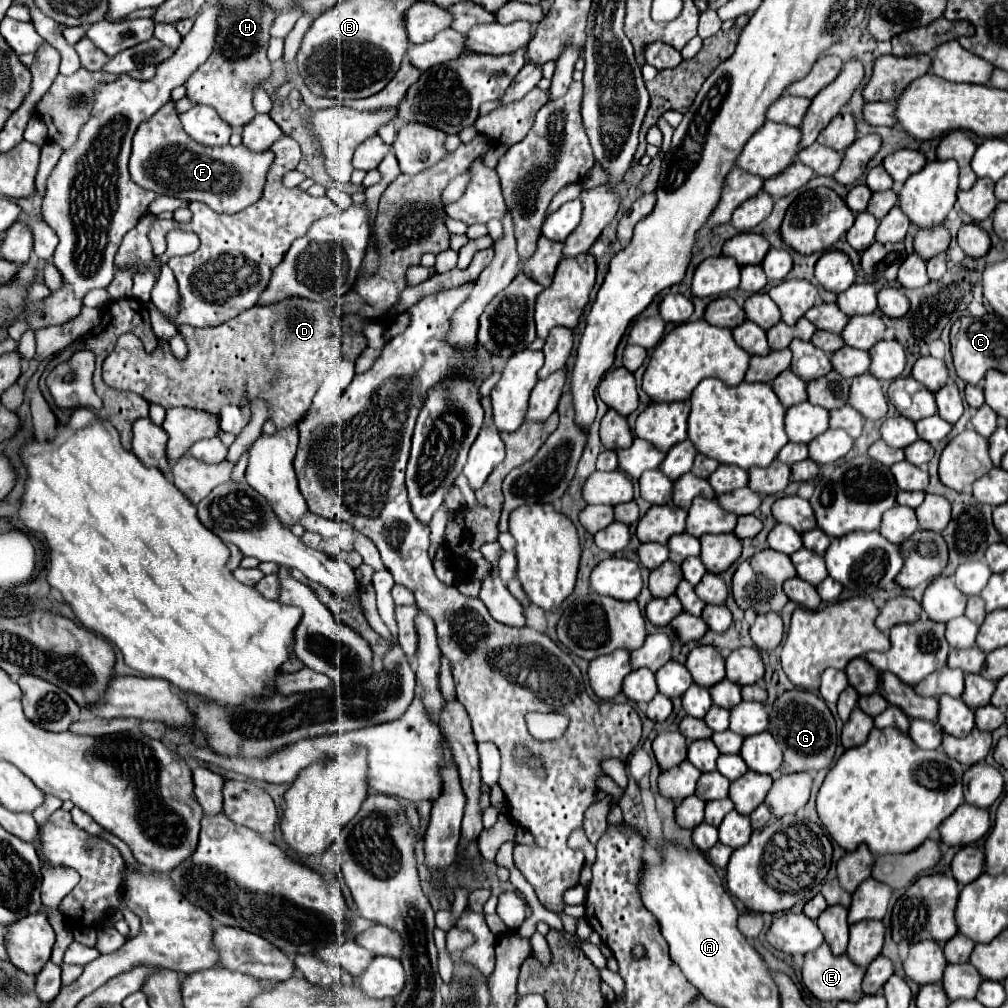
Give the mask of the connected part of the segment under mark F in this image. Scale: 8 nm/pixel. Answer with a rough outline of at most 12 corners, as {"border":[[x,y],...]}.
{"border":[[162,106],[132,140],[132,180],[234,214],[274,154],[194,142]]}

